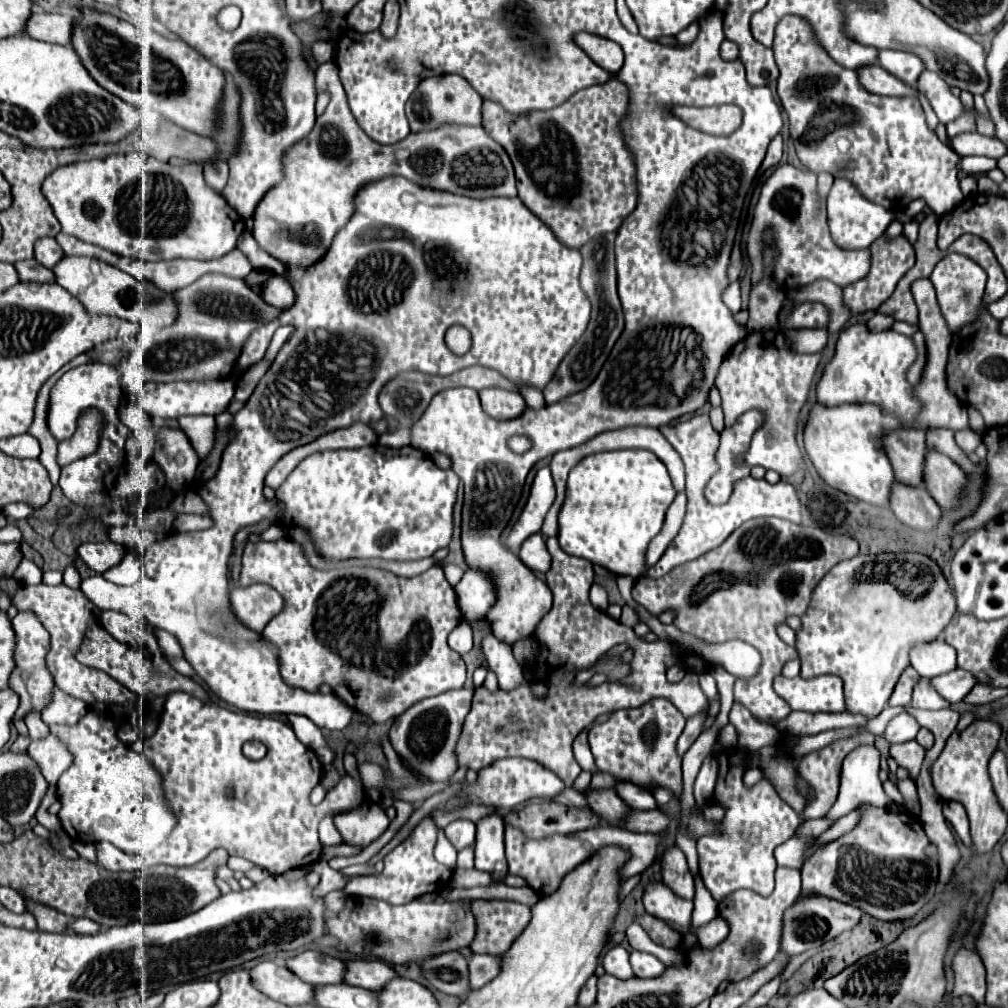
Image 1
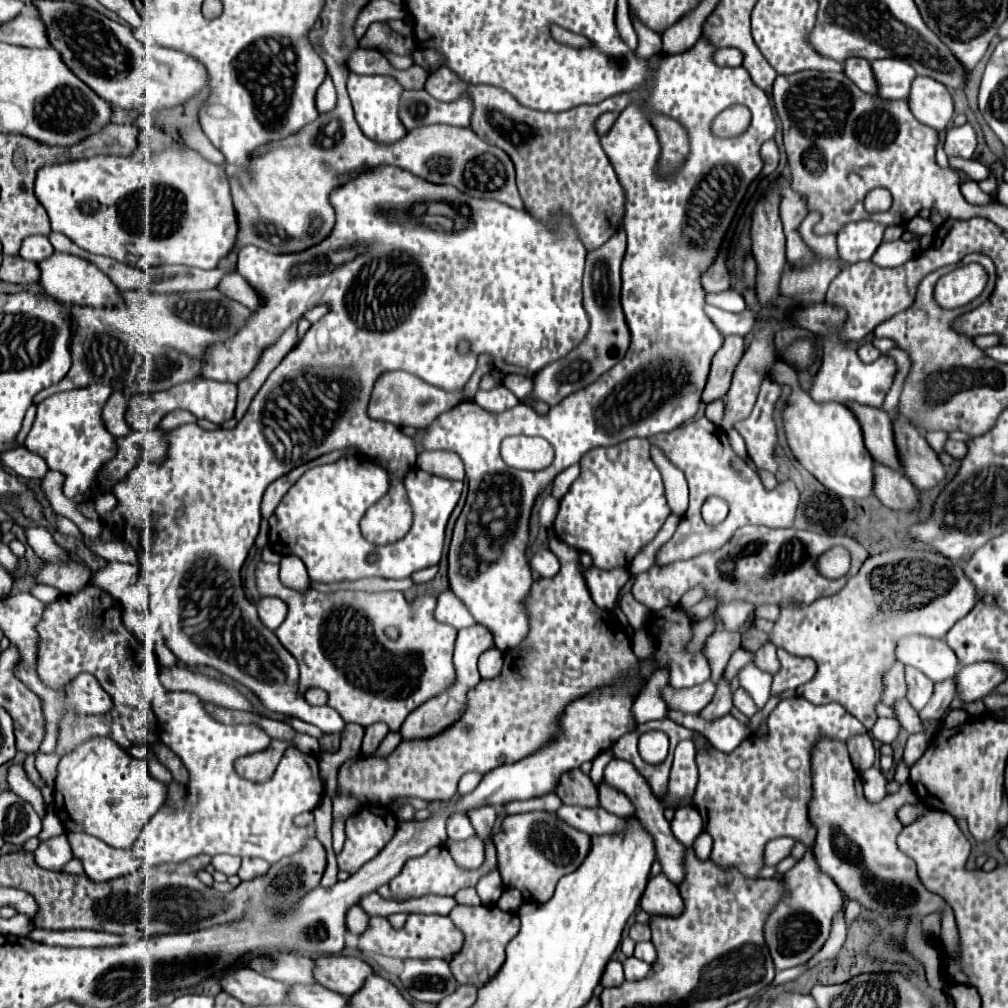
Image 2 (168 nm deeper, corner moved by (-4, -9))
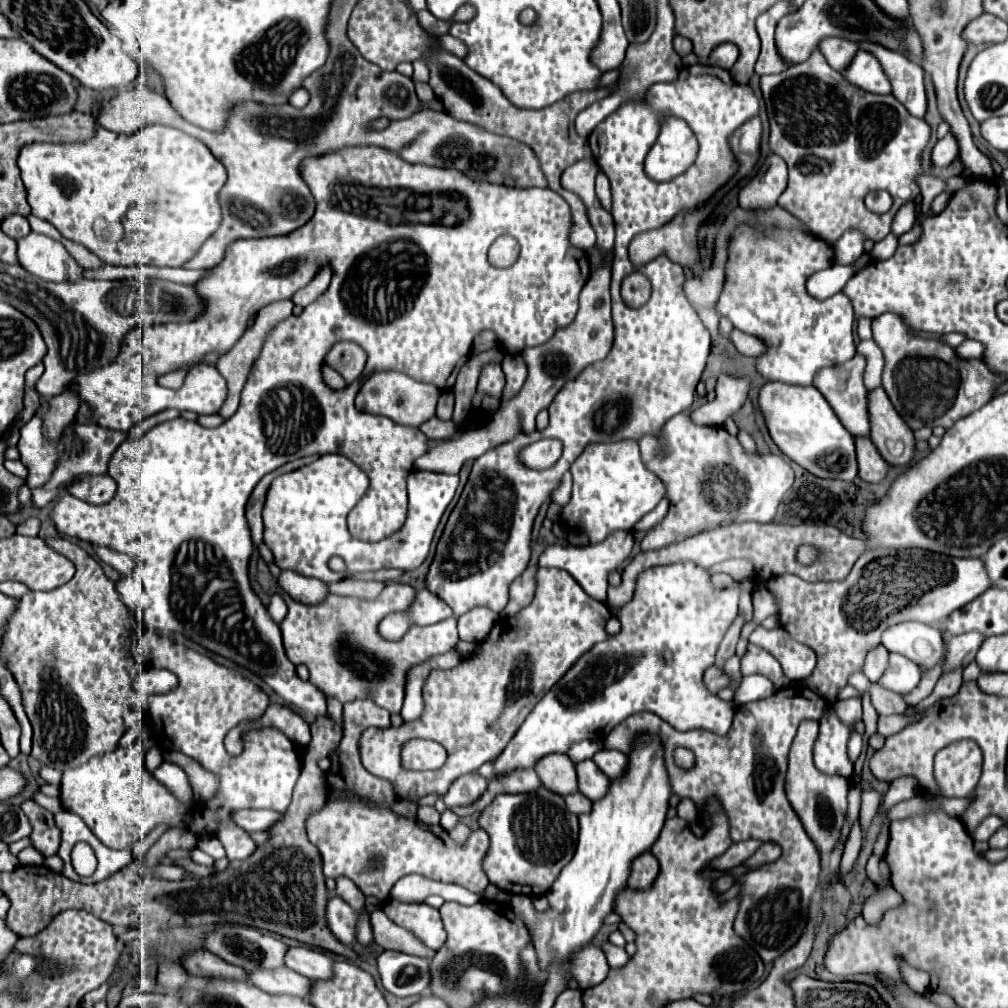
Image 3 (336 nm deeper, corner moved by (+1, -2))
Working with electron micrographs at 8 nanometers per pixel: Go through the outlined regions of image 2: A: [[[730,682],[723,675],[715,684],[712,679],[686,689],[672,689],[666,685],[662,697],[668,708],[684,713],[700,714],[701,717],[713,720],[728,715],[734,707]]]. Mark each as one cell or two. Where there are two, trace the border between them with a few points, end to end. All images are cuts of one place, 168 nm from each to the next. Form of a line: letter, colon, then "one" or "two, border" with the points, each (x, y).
A: two, border (716, 684), (711, 700), (700, 713)

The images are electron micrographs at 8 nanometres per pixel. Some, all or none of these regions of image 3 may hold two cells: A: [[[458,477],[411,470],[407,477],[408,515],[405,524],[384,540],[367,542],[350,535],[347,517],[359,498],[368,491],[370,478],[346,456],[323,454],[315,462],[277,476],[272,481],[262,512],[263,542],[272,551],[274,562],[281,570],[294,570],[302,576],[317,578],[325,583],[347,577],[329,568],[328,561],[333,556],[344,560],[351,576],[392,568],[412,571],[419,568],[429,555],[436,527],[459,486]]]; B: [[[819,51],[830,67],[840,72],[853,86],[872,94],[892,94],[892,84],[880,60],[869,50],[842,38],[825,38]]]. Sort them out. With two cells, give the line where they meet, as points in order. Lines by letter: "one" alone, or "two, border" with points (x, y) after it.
A: one
B: two, border (859, 47), (850, 64), (841, 73)

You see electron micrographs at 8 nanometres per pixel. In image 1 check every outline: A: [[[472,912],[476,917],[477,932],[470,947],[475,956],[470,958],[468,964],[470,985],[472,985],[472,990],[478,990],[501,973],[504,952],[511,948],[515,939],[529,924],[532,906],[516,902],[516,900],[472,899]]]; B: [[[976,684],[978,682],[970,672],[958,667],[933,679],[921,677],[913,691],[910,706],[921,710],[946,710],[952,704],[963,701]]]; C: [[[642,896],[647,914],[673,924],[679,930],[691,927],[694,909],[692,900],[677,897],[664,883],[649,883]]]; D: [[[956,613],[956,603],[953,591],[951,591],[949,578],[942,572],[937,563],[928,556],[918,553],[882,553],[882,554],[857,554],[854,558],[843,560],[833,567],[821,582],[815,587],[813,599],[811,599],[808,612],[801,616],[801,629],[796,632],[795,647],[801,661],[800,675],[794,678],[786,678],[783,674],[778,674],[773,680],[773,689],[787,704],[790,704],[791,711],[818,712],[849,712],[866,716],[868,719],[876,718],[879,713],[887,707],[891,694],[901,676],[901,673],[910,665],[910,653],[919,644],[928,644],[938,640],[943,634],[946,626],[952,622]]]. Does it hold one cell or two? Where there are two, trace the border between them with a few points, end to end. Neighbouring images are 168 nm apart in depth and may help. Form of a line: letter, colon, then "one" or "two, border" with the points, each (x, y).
A: two, border (474, 953), (486, 952), (503, 955)
B: two, border (930, 679), (929, 685), (951, 704)
C: one
D: two, border (800, 675), (837, 675), (842, 680), (845, 710)

